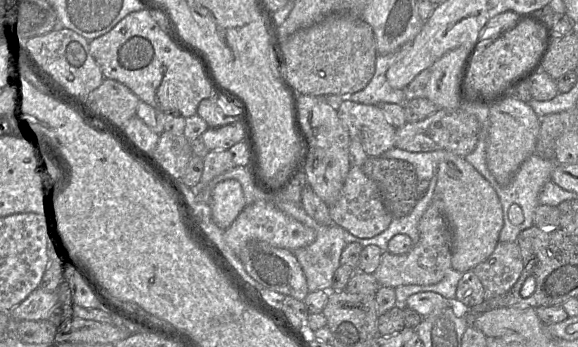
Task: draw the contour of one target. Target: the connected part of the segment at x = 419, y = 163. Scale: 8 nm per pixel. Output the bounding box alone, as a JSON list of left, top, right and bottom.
[380,148,445,183]

